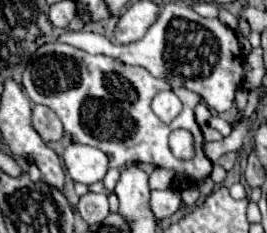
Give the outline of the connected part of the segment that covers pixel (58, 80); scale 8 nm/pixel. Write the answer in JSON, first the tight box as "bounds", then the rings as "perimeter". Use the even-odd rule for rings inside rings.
{"bounds":[23,42,213,192],"perimeter":[[[63,42],[43,44],[31,56],[31,60],[23,72],[23,88],[33,104],[49,106],[59,116],[59,120],[65,126],[65,138],[69,138],[71,142],[79,142],[79,144],[87,144],[87,146],[103,150],[109,156],[109,166],[113,166],[113,168],[123,168],[127,164],[141,164],[141,162],[155,164],[157,168],[169,168],[175,172],[173,188],[179,192],[187,190],[191,186],[199,186],[207,176],[211,176],[213,162],[203,152],[203,134],[199,130],[199,124],[195,122],[195,106],[201,102],[201,96],[197,92],[191,92],[187,88],[173,88],[167,80],[151,76],[145,68],[129,66],[129,64],[123,64],[109,56],[93,56],[93,54],[87,54],[79,48],[63,44]],[[161,90],[173,90],[179,96],[179,100],[183,102],[181,114],[169,124],[161,122],[155,116],[155,112],[151,110],[151,100]],[[177,128],[187,128],[195,136],[195,158],[193,160],[179,160],[169,152],[167,136],[171,130],[177,130]]]}

